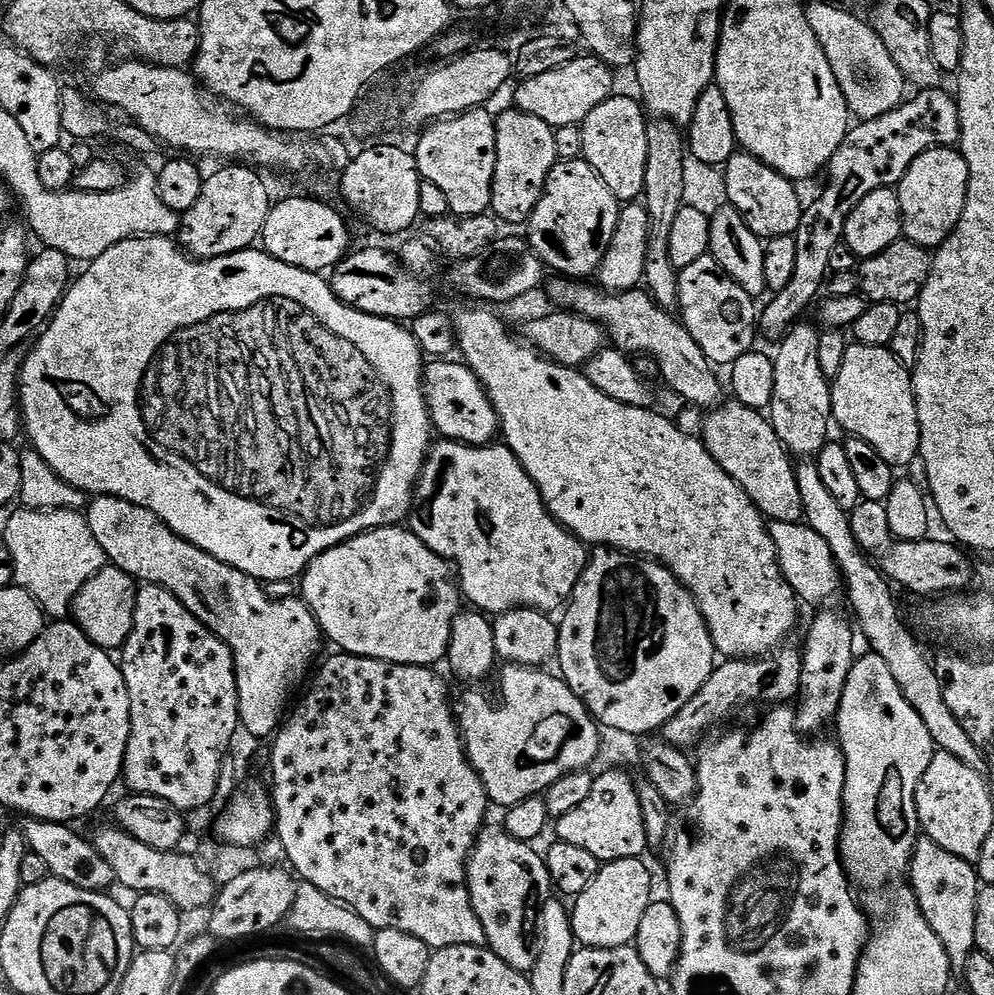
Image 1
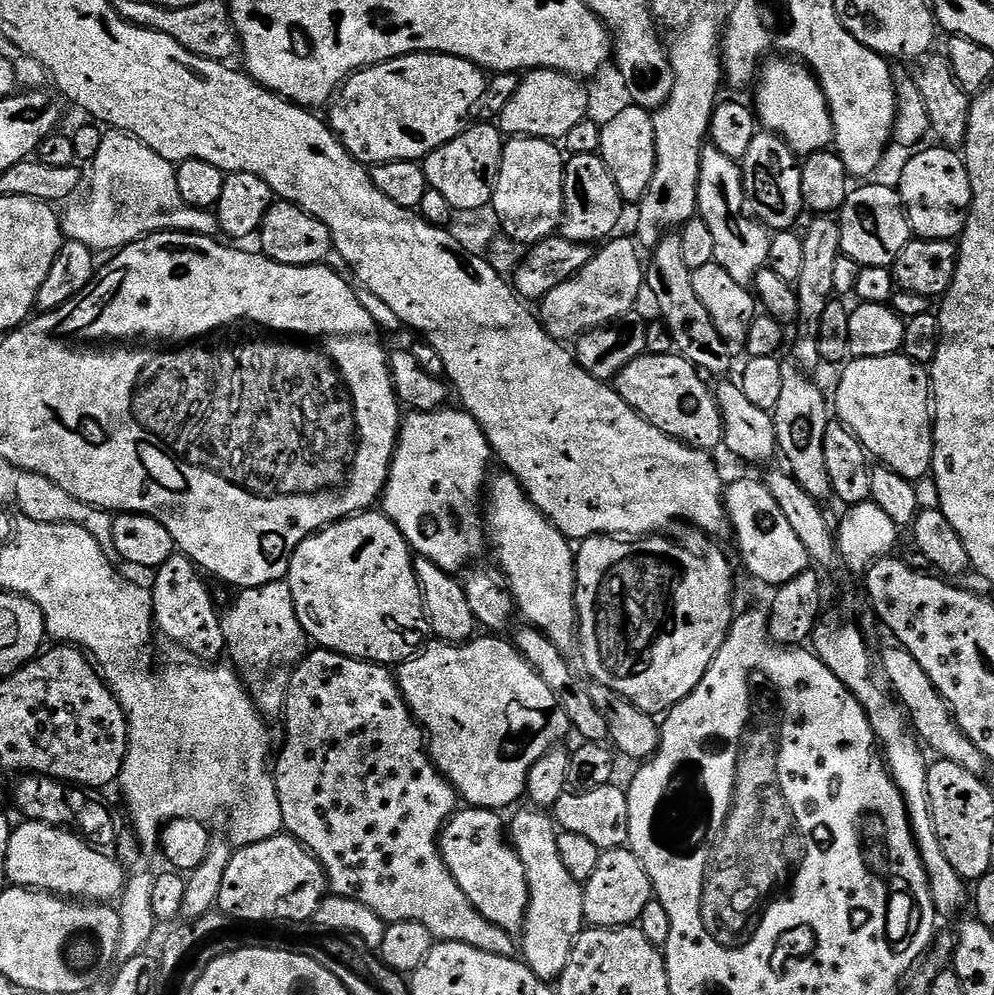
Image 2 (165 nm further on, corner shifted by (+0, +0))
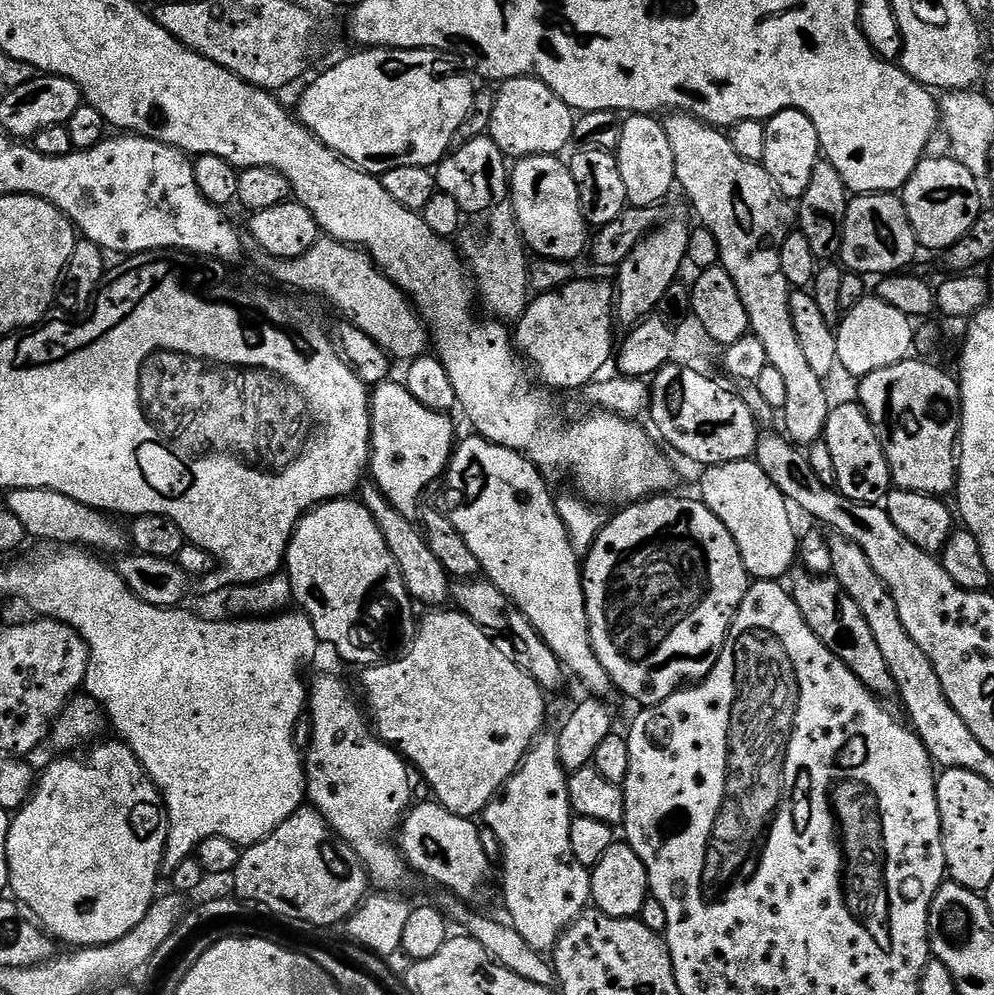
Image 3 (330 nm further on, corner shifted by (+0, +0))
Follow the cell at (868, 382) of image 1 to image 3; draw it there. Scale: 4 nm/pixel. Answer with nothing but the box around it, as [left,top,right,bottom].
[858,358,960,497]

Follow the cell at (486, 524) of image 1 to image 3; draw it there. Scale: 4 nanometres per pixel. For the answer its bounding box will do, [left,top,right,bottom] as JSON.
[370,378,454,517]

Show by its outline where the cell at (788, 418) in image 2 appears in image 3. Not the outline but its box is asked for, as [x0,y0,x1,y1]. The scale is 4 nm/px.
[662,111,830,446]

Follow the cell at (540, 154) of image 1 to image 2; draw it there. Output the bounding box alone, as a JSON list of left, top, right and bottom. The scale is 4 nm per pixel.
[491,136,565,246]

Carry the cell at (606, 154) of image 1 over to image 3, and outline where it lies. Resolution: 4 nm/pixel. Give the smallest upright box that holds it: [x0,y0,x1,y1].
[614,114,677,208]

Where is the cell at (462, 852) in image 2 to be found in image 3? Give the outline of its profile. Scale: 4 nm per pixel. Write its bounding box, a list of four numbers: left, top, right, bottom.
[398,802,488,901]

